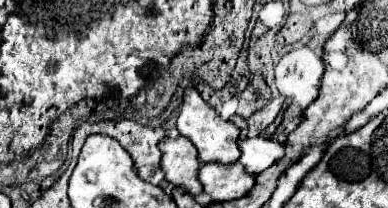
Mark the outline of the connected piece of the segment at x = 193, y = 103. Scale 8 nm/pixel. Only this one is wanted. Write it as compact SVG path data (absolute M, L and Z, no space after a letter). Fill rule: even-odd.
M187 86L185 94L183 94L183 104L181 104L181 112L177 116L177 130L181 132L181 136L189 138L193 142L193 146L199 152L199 162L211 162L211 160L219 160L221 164L233 164L239 160L241 152L237 146L237 138L239 138L239 128L227 120L223 120L215 108L211 108L201 94L197 92L195 86ZM201 150L205 150L205 154L201 154Z

